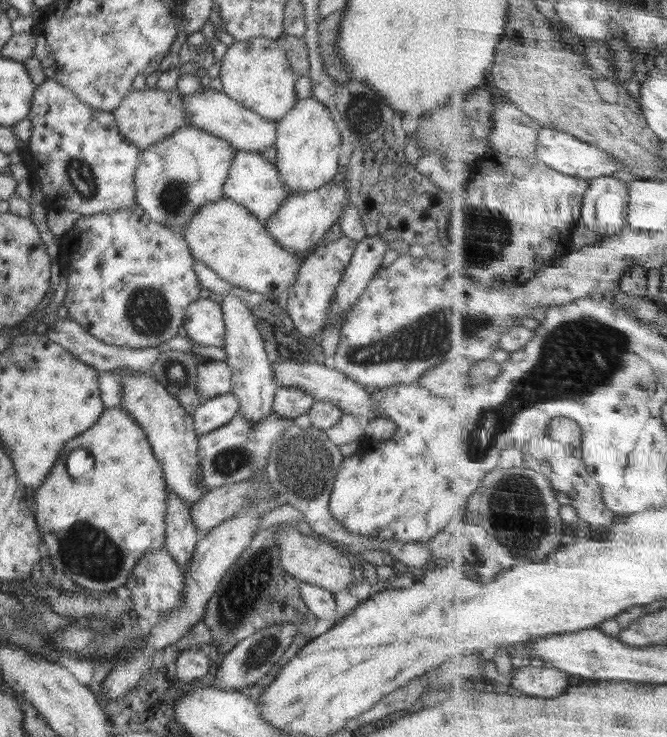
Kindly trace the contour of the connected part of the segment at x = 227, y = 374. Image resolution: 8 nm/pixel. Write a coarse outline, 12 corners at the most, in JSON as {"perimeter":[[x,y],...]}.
{"perimeter":[[227,362],[197,364],[196,389],[204,400],[231,393]]}

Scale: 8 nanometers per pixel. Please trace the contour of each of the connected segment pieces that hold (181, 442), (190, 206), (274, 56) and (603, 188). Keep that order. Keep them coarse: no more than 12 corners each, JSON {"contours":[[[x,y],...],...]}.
{"contours":[[[152,374],[121,377],[122,406],[146,433],[170,492],[201,484],[193,416]],[[194,126],[145,148],[135,202],[182,230],[237,148]],[[281,41],[234,42],[224,93],[266,120],[298,101]],[[592,180],[582,220],[602,236],[629,224],[629,183]]]}

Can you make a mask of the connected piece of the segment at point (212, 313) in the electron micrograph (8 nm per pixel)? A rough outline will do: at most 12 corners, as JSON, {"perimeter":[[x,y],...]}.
{"perimeter":[[196,299],[183,325],[193,342],[225,345],[220,303]]}

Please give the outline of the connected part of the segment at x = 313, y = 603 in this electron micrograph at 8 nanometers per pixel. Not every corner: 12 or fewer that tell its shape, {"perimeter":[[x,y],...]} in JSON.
{"perimeter":[[298,581],[300,596],[323,627],[334,626],[334,593]]}

